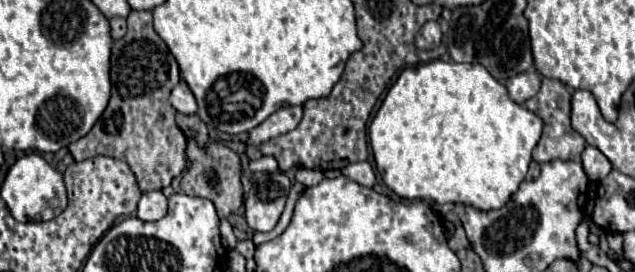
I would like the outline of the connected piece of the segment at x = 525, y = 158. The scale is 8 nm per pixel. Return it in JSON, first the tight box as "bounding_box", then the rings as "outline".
{"bounding_box":[368,61,542,209],"outline":[[[430,61],[430,63],[422,63],[416,67],[406,67],[400,77],[396,79],[396,83],[390,87],[386,99],[382,101],[376,117],[370,123],[368,129],[370,135],[370,145],[372,145],[372,153],[374,153],[374,161],[376,161],[376,169],[382,175],[384,183],[398,195],[404,199],[432,199],[436,203],[462,203],[462,205],[470,205],[476,209],[500,209],[502,205],[506,205],[506,201],[510,201],[510,197],[518,191],[518,185],[522,183],[522,179],[526,177],[528,165],[532,161],[532,149],[536,147],[540,135],[542,135],[542,119],[528,111],[524,105],[514,103],[508,97],[506,87],[496,81],[484,65],[462,65],[456,61]]]}

